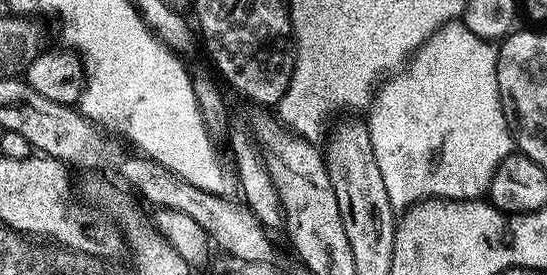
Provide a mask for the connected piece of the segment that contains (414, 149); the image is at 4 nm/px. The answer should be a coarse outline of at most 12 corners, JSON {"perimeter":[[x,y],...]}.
{"perimeter":[[463,23],[421,54],[464,54],[438,100],[410,71],[374,108],[417,201],[476,200],[516,144],[498,48]]}

